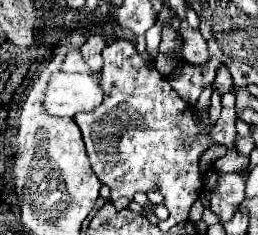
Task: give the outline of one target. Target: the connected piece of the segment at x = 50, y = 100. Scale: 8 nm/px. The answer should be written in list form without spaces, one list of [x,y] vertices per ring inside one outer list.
[[[55,73],[45,93],[45,111],[59,117],[75,117],[81,111],[93,111],[101,105],[103,93],[93,75]]]

